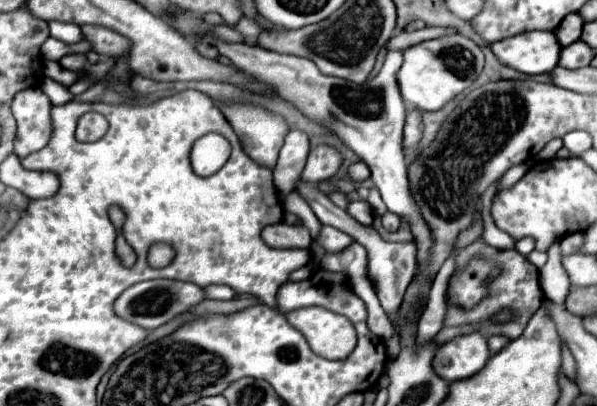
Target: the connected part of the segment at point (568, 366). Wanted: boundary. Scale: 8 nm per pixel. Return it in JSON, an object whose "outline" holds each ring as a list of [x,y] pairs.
{"outline":[[[561,341],[561,357],[563,357],[563,371],[565,371],[565,375],[575,379],[575,361],[573,361],[571,351],[567,351],[567,345],[563,341]]]}

